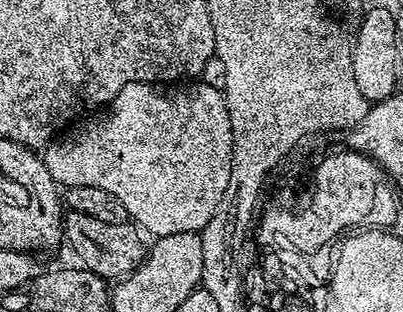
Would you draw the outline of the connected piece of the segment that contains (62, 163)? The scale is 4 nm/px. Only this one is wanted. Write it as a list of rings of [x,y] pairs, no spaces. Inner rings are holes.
[[[147,81],[127,83],[127,87],[123,87],[123,91],[115,95],[104,112],[97,115],[102,117],[94,116],[89,119],[94,121],[86,120],[81,123],[86,125],[78,124],[69,131],[74,133],[66,132],[44,146],[45,166],[47,171],[51,171],[58,186],[90,185],[115,195],[115,199],[119,199],[130,218],[146,234],[153,233],[154,238],[176,233],[200,234],[211,215],[215,215],[223,199],[223,191],[227,191],[227,179],[231,179],[231,115],[227,111],[224,92],[215,87],[189,83],[184,87],[170,88],[173,89],[170,93],[164,93],[161,89],[164,88]]]

